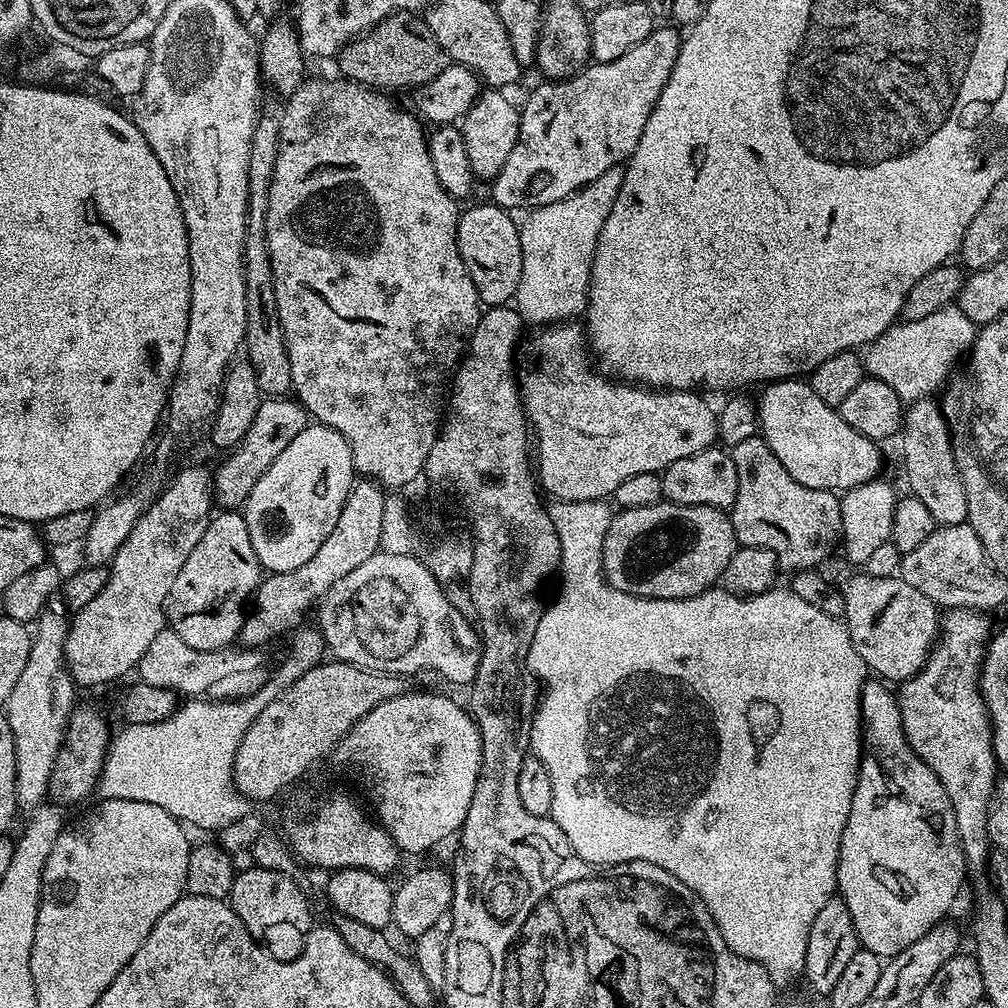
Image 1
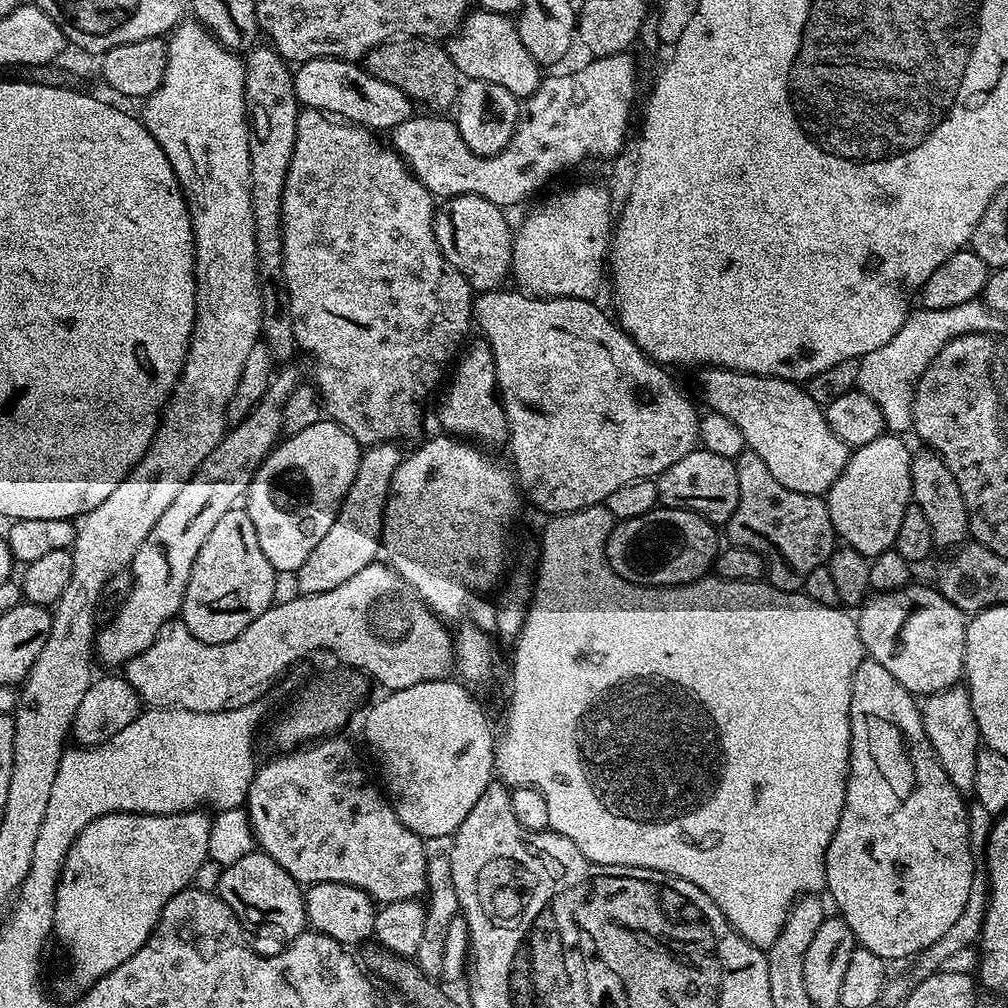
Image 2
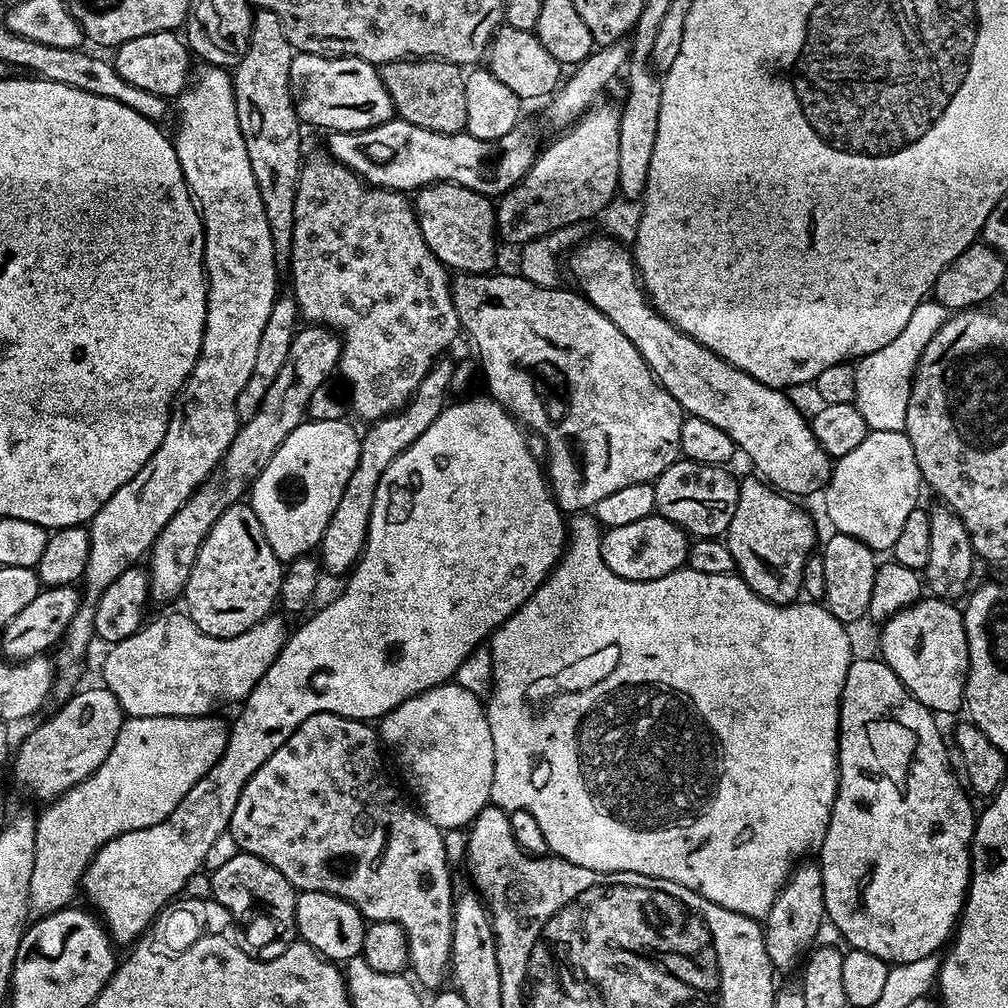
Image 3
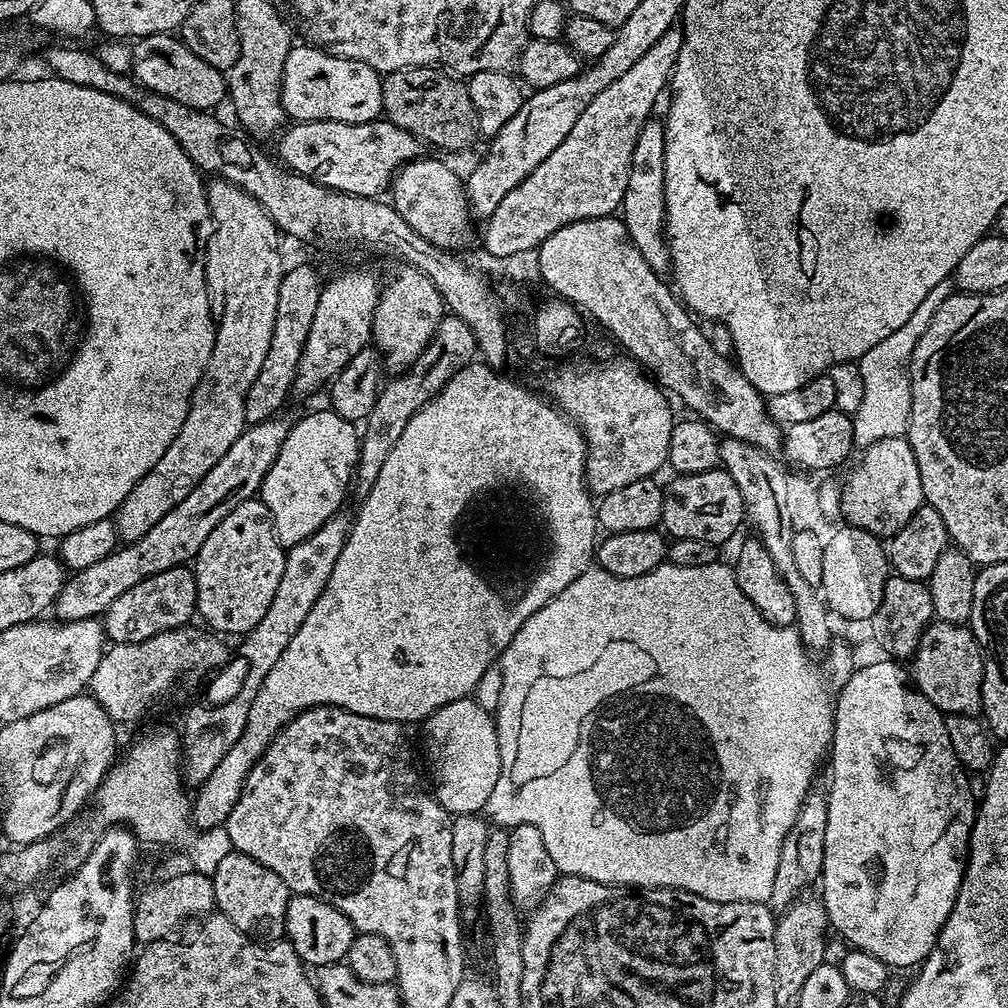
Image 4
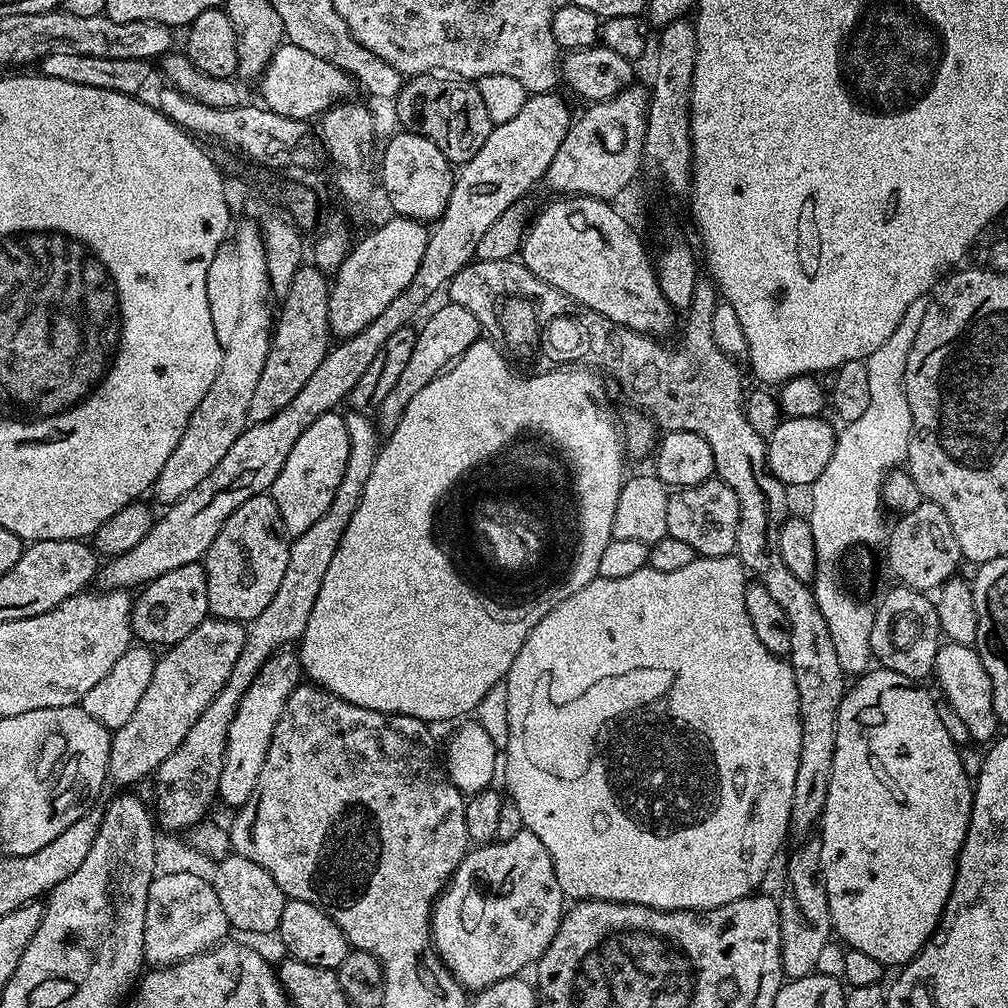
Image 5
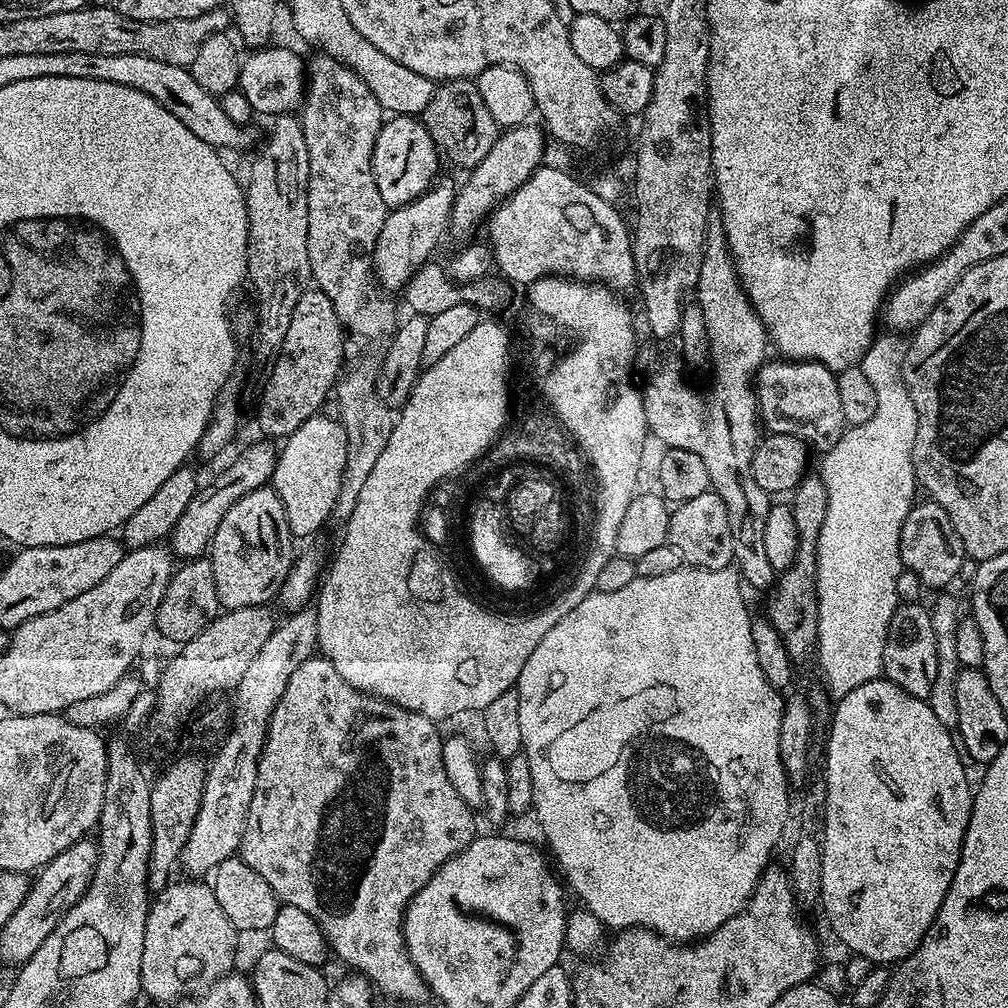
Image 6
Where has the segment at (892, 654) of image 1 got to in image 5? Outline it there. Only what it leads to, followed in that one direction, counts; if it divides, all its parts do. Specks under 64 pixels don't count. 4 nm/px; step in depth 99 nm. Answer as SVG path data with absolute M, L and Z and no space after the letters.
M951 642L941 643L940 649L936 651L936 667L934 669L934 680L940 683L944 691L947 707L962 718L969 737L975 740L988 740L992 742L997 739L998 721L994 702L992 701L992 683L982 666L979 654L971 644L954 644Z

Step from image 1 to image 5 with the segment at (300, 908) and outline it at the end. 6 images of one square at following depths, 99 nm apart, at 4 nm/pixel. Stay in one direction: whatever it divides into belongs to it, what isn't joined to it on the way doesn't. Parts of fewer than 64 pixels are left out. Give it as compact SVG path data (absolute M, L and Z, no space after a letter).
M228 854L217 866L217 874L211 882L212 889L218 894L218 902L222 902L222 910L226 914L229 925L240 932L272 932L280 927L282 910L286 903L284 892L270 878L268 871L258 862L250 858L242 858Z

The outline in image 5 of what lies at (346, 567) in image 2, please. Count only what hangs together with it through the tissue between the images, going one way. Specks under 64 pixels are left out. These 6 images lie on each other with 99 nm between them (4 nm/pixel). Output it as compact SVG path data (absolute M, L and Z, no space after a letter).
M444 302L441 308L436 308L428 316L428 321L424 325L419 325L414 342L414 354L410 354L410 362L406 362L406 370L402 370L398 382L394 382L394 388L390 394L386 394L374 420L381 433L387 434L395 430L410 398L422 390L435 376L440 375L445 368L460 359L463 352L470 346L474 346L476 340L481 339L482 325L478 318L474 316L465 306Z

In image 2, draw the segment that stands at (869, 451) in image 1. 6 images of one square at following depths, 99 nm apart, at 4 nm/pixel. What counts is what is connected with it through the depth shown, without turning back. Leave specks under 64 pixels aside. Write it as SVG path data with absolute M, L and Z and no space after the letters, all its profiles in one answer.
M705 367L700 376L700 384L704 387L704 396L708 399L707 407L718 414L726 414L730 422L742 430L747 451L758 454L762 462L766 462L766 470L786 490L794 490L798 494L823 497L842 474L850 455L847 444L830 430L824 417L821 405L810 398L810 394L799 383L790 380L779 380L777 376L755 376L749 372L731 372L729 368Z

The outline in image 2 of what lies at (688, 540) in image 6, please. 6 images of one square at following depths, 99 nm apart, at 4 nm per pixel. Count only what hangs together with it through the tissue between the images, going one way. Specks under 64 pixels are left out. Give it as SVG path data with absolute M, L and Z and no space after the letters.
M697 447L696 451L678 458L660 476L655 477L657 498L665 508L690 510L717 526L727 525L728 519L738 510L738 470L736 461L710 454L706 449Z

